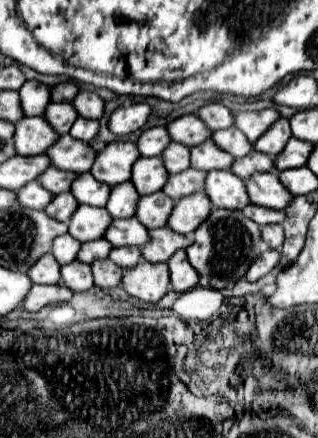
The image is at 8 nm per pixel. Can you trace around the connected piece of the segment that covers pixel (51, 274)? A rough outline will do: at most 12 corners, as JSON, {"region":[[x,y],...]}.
{"region":[[47,254],[29,268],[33,284],[57,284],[59,262]]}

